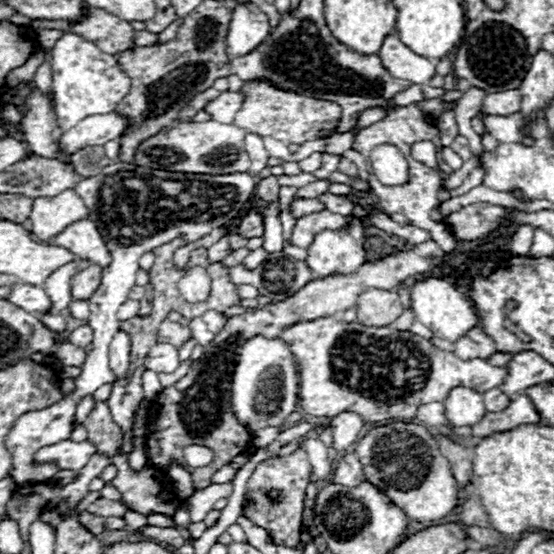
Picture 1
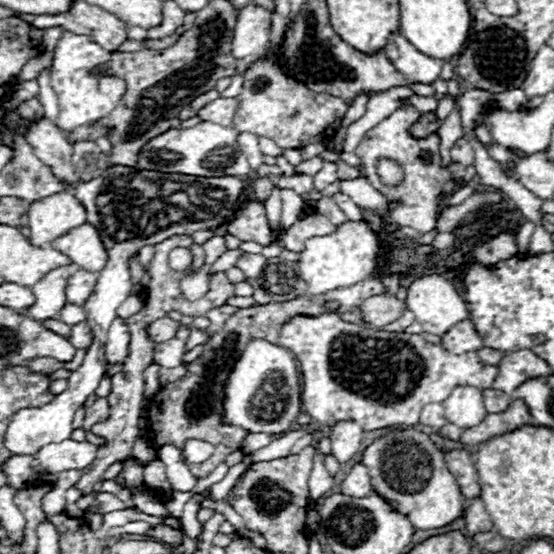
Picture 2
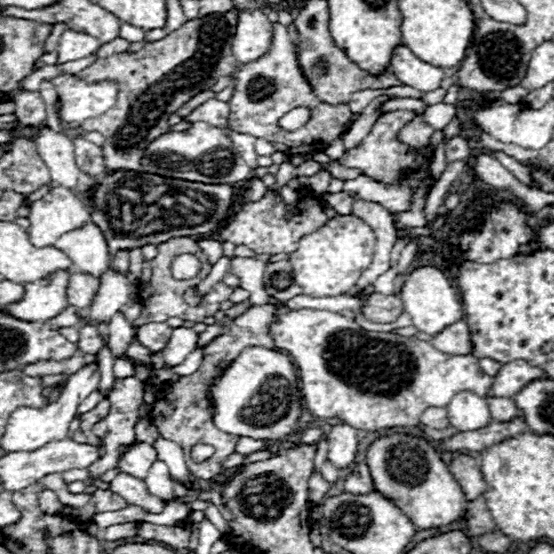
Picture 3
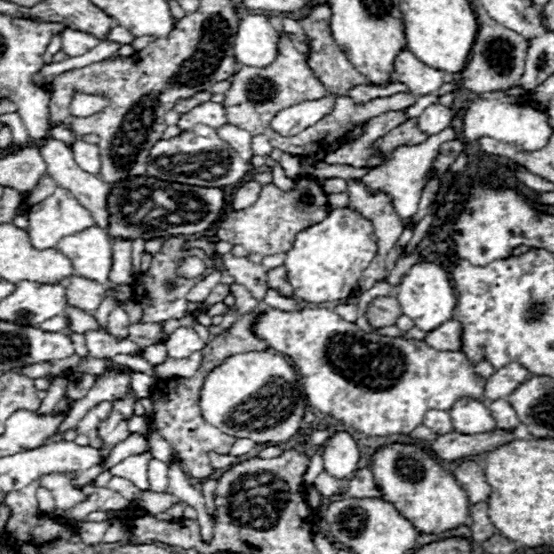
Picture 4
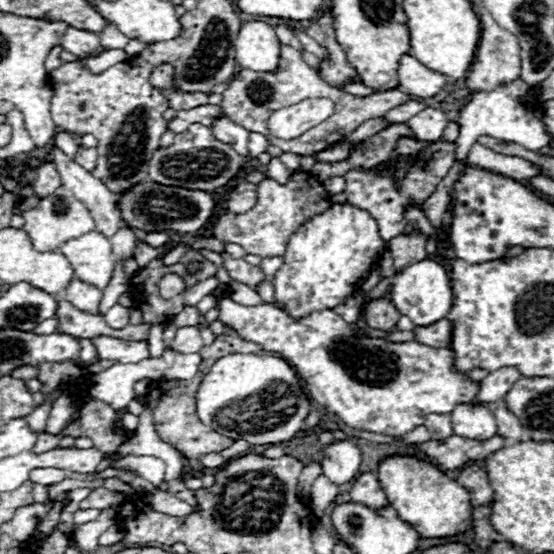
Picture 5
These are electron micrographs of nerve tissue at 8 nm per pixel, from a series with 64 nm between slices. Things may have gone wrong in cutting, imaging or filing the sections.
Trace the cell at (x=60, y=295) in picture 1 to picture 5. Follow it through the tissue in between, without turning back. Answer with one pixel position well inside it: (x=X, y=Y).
(x=25, y=307)

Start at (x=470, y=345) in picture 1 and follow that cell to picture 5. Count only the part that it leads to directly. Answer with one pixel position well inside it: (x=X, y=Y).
(x=439, y=336)

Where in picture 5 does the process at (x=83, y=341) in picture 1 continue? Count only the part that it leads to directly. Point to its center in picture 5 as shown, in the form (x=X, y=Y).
(x=108, y=348)

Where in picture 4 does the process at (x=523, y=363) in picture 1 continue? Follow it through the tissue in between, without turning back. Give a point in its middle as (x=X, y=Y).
(x=506, y=380)

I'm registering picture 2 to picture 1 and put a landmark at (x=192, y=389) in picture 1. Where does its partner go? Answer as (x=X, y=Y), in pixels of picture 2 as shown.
(x=194, y=384)

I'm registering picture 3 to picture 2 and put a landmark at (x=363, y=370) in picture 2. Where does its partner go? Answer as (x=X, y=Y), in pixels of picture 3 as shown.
(x=360, y=366)

